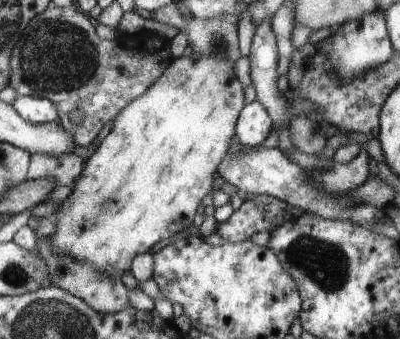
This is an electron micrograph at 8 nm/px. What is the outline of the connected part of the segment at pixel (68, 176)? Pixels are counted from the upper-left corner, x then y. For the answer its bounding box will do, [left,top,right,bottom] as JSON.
[28,153,83,186]

